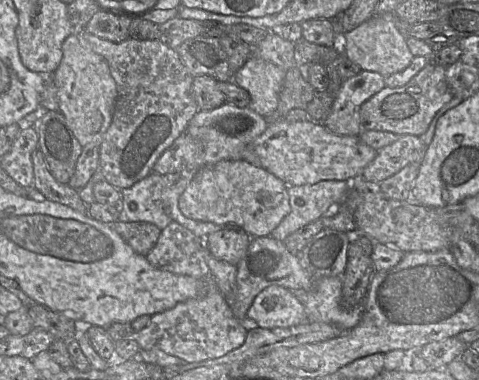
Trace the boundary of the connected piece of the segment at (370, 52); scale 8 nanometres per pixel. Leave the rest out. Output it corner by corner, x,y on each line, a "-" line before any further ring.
373,16
350,32
342,34
341,48
344,55
361,70
376,72
383,77
403,71
414,58
408,48
407,37
391,19
380,16

